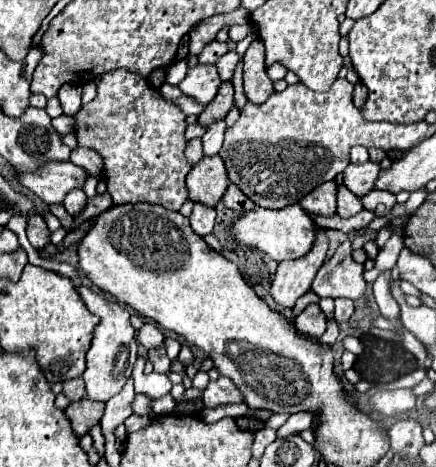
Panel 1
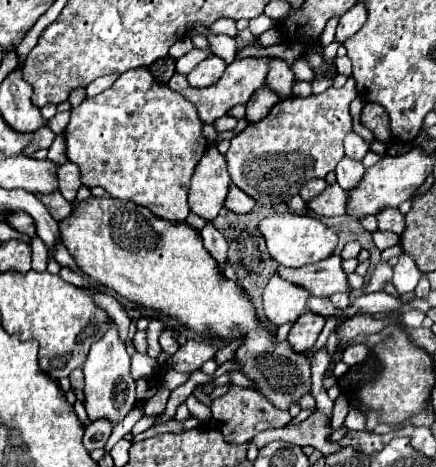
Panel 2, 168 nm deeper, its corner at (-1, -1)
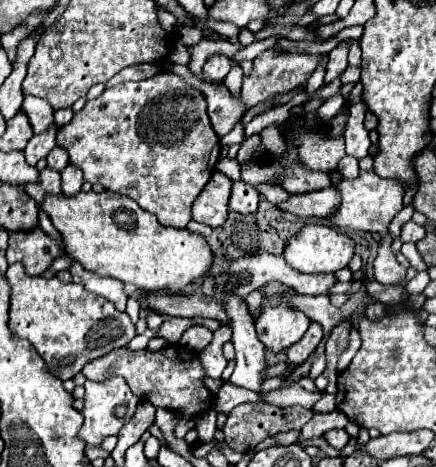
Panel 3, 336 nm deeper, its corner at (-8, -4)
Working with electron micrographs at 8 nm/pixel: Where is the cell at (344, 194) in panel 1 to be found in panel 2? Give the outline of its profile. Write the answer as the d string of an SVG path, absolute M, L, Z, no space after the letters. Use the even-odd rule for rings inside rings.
M339 183L327 185L325 191L317 197L313 197L311 201L307 201L307 209L317 213L317 215L325 215L325 217L335 217L335 215L345 215L345 191L339 187Z

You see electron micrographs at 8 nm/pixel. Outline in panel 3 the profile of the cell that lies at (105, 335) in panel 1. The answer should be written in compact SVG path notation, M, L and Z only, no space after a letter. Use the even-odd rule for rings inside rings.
M120 376L106 378L104 382L84 382L84 388L86 388L84 410L82 410L84 426L80 430L80 438L84 438L84 442L90 446L98 446L104 436L118 434L120 428L132 420L140 400L132 396L132 390L128 388L128 384L124 384L124 378Z

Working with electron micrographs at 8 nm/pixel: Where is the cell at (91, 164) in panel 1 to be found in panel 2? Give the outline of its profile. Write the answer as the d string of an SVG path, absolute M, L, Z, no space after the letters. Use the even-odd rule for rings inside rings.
M71 161L59 165L57 169L57 179L59 179L59 191L61 195L73 203L75 201L75 195L77 195L77 189L81 187L81 181L79 181L79 167L73 165Z

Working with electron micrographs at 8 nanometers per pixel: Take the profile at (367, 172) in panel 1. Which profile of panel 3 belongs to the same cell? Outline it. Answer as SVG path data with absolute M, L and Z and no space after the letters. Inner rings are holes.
M344 156L344 158L340 160L340 164L338 164L338 172L340 172L344 178L348 178L348 180L358 178L358 174L360 174L358 160L352 158L352 156Z

